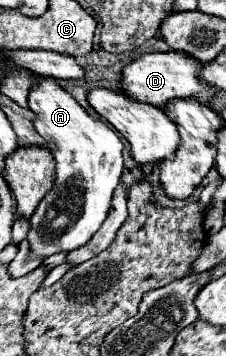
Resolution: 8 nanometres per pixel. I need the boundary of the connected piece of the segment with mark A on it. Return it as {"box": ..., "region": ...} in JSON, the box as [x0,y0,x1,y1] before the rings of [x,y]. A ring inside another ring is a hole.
{"box":[28,78,124,256],"region":[[[34,78],[36,80],[28,96],[28,106],[38,116],[38,120],[34,120],[34,128],[42,138],[46,138],[48,148],[56,160],[56,182],[30,218],[32,232],[28,234],[28,240],[32,244],[32,256],[50,256],[56,252],[70,252],[84,246],[106,220],[112,192],[118,186],[124,170],[124,144],[106,122],[98,120],[86,108],[82,108],[74,100],[74,96],[68,94],[54,78]],[[58,198],[70,198],[78,206],[76,218],[62,232],[42,232],[48,228],[48,208],[52,208]]]}

